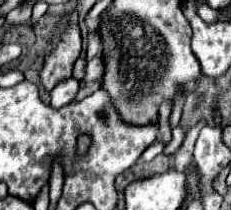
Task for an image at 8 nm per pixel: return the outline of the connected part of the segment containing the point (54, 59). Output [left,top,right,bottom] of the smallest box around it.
[40,25,82,91]

